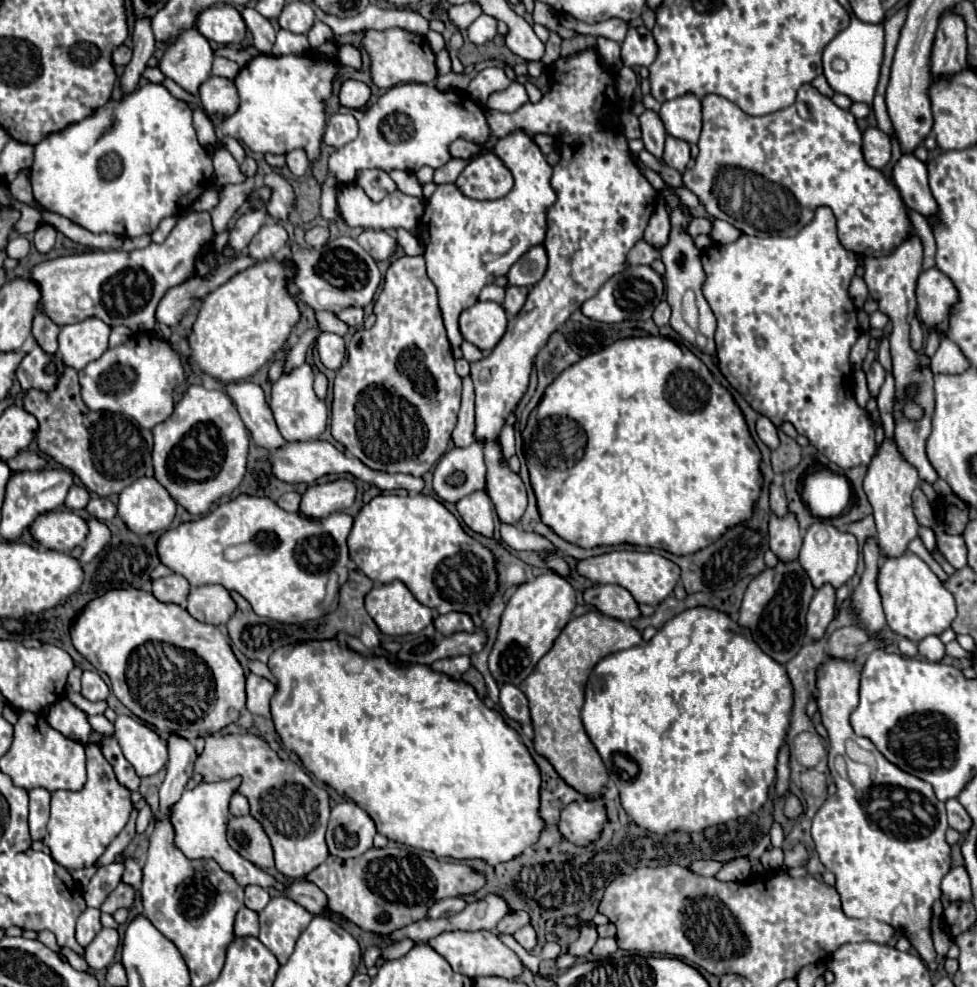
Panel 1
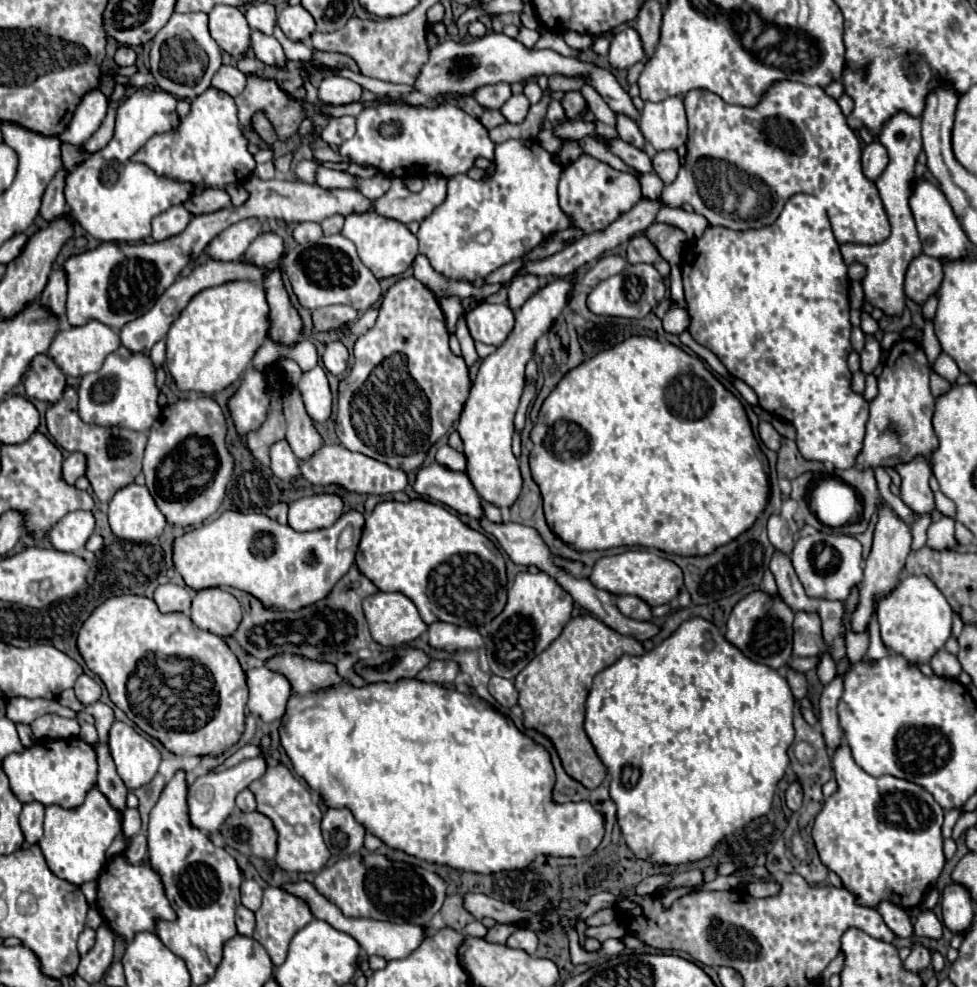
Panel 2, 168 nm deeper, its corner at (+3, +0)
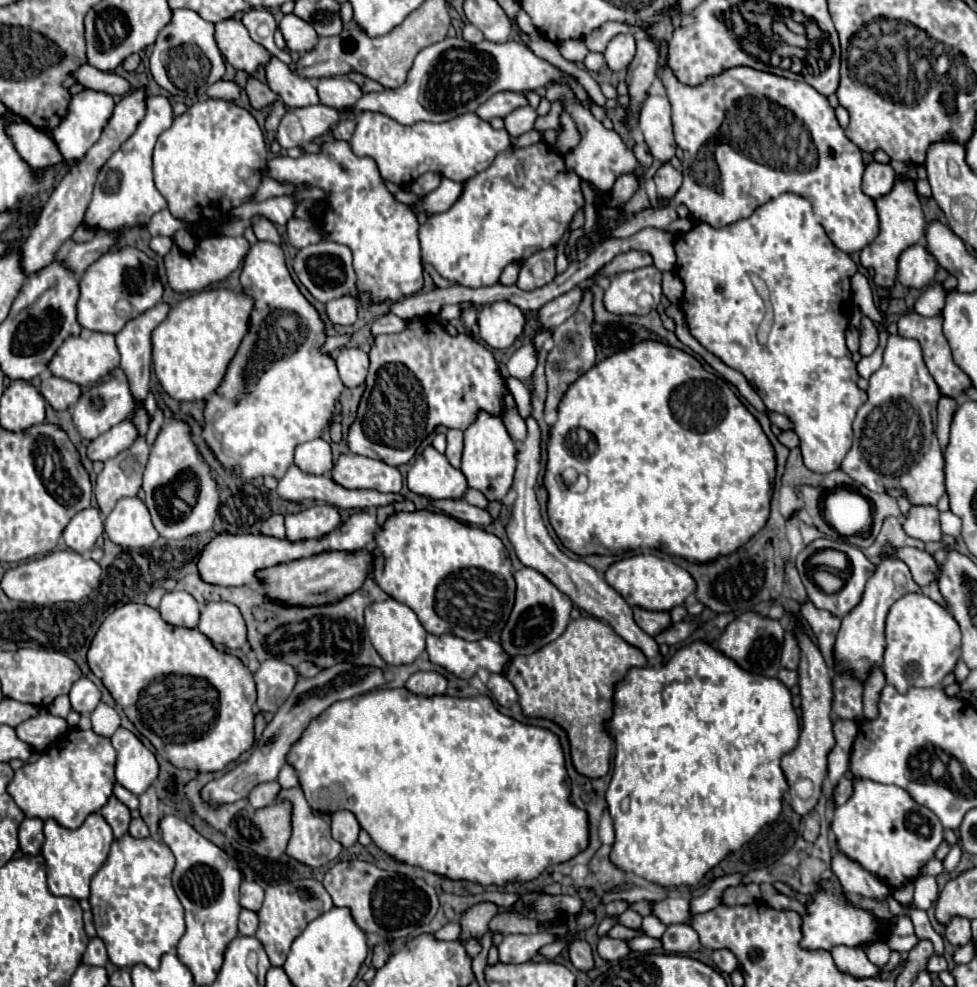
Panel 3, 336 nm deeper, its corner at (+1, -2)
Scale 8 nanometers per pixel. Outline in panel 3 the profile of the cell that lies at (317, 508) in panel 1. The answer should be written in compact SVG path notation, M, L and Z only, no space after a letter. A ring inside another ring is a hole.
M314 505L306 511L286 517L286 539L306 541L306 539L320 539L332 533L340 525L340 513L332 505Z

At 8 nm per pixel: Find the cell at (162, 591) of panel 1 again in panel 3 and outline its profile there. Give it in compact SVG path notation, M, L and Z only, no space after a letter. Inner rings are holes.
M172 591L166 593L160 601L158 611L162 613L162 619L174 627L196 627L198 625L198 603L196 599L186 591Z

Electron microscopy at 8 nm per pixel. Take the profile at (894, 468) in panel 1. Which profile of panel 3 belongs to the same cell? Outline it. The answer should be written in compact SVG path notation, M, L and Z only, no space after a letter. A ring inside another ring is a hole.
M884 553L876 567L878 567L876 573L866 583L866 591L862 595L860 605L856 605L842 619L842 627L840 627L840 631L836 635L836 643L834 643L836 671L838 673L850 673L862 685L866 683L870 671L874 667L882 665L882 655L884 655L884 647L886 647L884 621L886 621L888 609L892 607L892 603L898 601L900 597L904 597L906 593L924 593L924 589L918 587L918 583L914 583L906 563L896 561Z

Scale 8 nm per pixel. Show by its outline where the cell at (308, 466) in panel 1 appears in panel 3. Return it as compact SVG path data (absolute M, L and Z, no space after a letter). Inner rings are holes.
M340 455L332 479L346 489L374 489L380 493L400 493L404 485L396 467L362 455Z

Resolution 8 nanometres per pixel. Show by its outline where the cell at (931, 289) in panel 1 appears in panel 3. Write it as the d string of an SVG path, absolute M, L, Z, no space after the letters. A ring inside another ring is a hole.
M910 245L898 257L898 281L904 287L926 287L936 275L936 259L924 245Z

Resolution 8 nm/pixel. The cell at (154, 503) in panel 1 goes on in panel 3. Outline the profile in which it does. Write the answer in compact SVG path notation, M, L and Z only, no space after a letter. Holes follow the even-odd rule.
M138 497L120 499L106 517L106 535L120 547L150 547L158 539L158 531L150 521L146 505Z

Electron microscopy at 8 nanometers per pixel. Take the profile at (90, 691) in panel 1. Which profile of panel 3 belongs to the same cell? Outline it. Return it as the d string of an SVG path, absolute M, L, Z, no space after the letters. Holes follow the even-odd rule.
M80 677L72 685L72 689L70 689L72 711L76 711L80 715L82 713L92 713L98 703L100 703L100 691L98 691L98 687L88 677Z

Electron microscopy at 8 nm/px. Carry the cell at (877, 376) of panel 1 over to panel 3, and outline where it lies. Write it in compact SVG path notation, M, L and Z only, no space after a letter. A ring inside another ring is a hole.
M862 317L860 323L860 355L870 355L878 345L878 329L874 327L872 319Z

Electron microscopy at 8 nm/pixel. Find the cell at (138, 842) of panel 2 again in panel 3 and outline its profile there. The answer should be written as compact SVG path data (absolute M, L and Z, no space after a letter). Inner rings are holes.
M138 817L138 819L132 819L130 821L130 831L128 831L132 837L148 837L150 833L148 833L148 827L146 827L146 823Z

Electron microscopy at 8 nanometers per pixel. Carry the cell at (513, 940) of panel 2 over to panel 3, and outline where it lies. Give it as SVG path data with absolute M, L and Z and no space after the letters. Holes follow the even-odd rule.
M540 931L536 935L504 935L504 941L498 945L500 963L526 963L532 961L540 947L554 943L558 935Z

